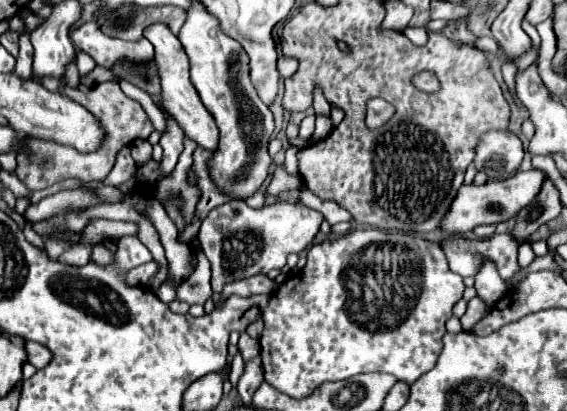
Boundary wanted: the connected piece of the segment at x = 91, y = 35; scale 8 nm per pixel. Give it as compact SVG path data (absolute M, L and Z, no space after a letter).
M82 22L76 28L70 30L70 38L82 52L90 54L100 68L112 70L116 62L150 62L154 58L152 44L142 38L138 42L126 42L104 36L100 26L96 22Z

